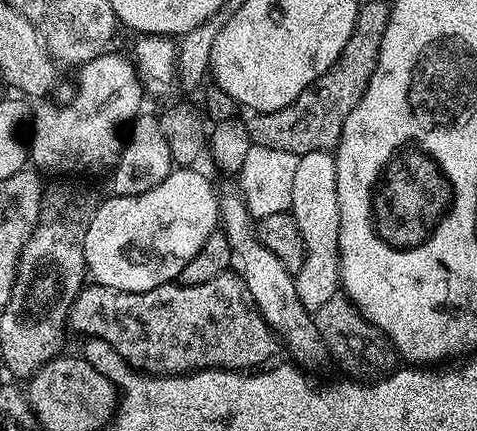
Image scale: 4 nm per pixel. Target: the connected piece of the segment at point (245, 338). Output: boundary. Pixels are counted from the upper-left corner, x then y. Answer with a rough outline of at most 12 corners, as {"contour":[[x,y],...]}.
{"contour":[[233,270],[83,286],[68,327],[148,375],[245,372],[280,351]]}

